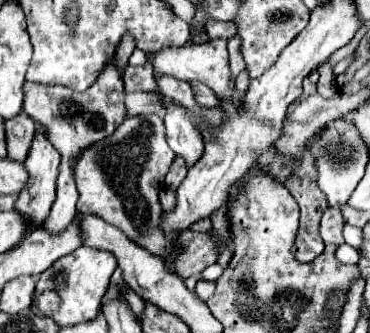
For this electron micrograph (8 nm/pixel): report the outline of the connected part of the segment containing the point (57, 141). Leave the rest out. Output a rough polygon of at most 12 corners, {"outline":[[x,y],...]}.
{"outline":[[106,65],[84,93],[24,83],[24,111],[60,151],[44,229],[76,213],[74,165],[124,121],[122,75]]}

